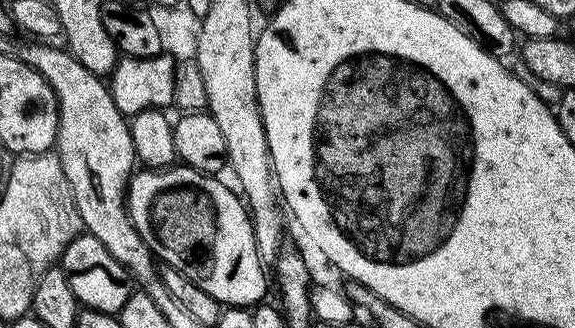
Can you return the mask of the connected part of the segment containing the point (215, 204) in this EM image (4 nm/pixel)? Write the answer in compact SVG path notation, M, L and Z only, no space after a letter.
M174 164L168 168L141 168L134 173L129 179L129 188L127 191L127 205L129 207L129 215L135 224L135 228L139 232L139 236L143 236L145 243L149 245L149 251L153 253L164 265L174 266L176 270L182 270L184 274L196 280L201 287L211 296L215 296L215 300L221 303L222 307L228 308L231 306L240 306L242 308L252 308L262 301L261 298L265 294L265 289L268 288L271 282L265 279L266 263L261 261L260 254L256 248L256 238L253 235L253 219L250 218L250 212L247 209L246 203L242 201L236 194L232 194L227 187L221 183L220 177L204 174L198 170L192 170L184 164Z

